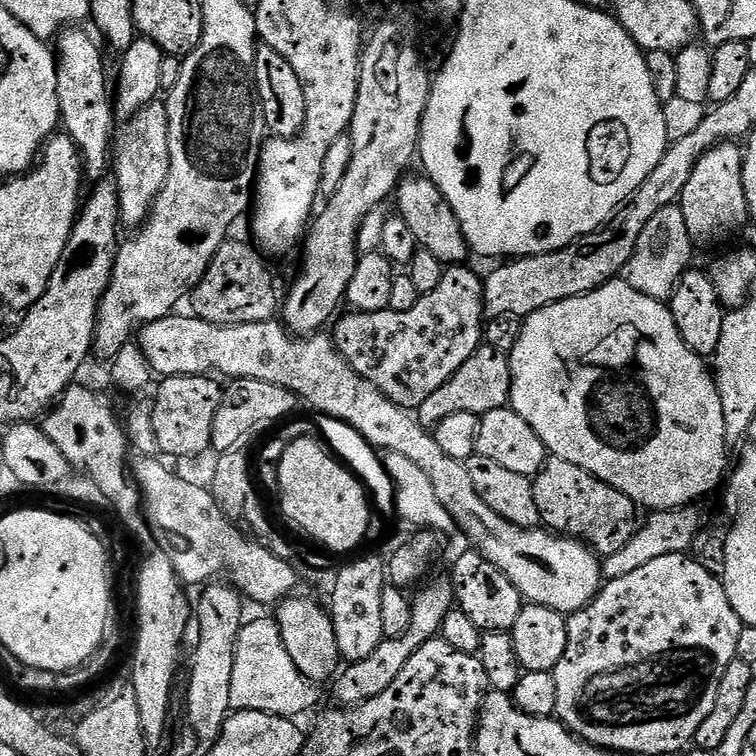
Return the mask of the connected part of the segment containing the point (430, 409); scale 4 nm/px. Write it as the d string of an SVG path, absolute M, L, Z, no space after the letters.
M487 346L481 348L462 365L462 370L446 382L422 406L418 409L418 419L425 428L432 430L442 422L442 418L448 418L450 414L474 414L485 416L490 410L509 407L512 399L512 371L508 365L508 356L503 352Z

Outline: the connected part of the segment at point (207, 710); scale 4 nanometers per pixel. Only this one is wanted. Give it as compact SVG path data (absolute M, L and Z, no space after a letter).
M209 582L203 585L200 601L194 604L196 649L188 668L188 724L204 750L213 748L233 711L230 702L230 678L234 676L236 639L245 623L245 597L231 583Z

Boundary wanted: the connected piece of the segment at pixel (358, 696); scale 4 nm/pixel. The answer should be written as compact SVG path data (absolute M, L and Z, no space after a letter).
M451 579L436 580L428 584L417 596L411 597L412 613L410 614L410 626L402 635L395 638L384 638L380 645L366 658L349 663L335 677L331 685L332 692L336 695L335 703L340 706L351 706L361 704L386 690L394 678L406 666L406 662L418 651L428 640L435 640L441 635L446 614L453 611L456 604L456 589L452 587Z

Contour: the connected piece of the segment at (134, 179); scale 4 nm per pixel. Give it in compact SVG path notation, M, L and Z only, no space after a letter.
M164 102L147 104L127 121L124 133L114 144L114 179L120 188L120 218L125 225L149 219L152 206L160 197L170 174L170 126L168 106Z

